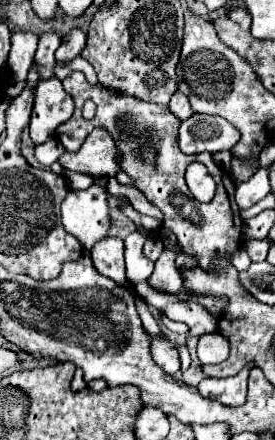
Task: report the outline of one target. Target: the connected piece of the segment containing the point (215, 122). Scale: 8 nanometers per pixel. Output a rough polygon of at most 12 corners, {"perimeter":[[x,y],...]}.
{"perimeter":[[215,115],[181,121],[183,153],[231,151],[241,133]]}

